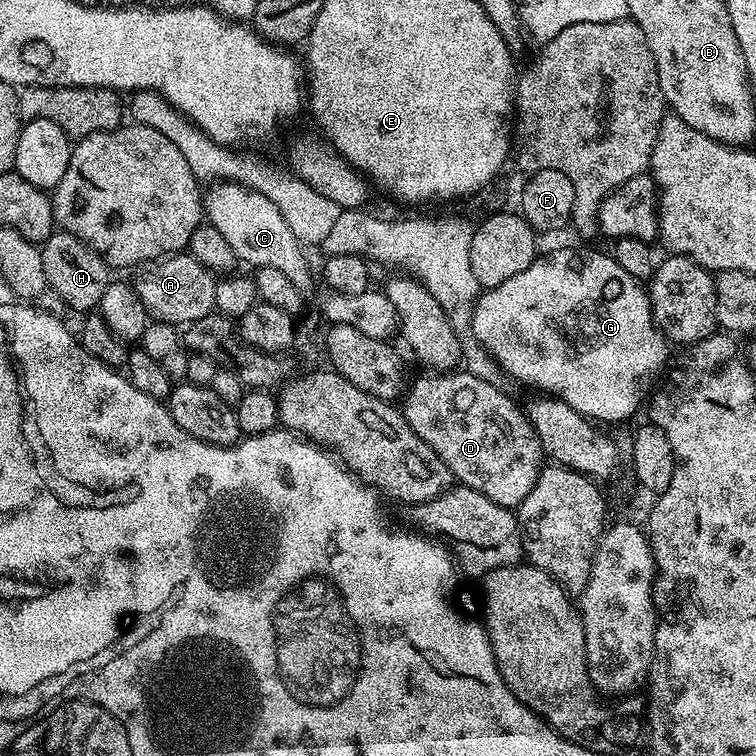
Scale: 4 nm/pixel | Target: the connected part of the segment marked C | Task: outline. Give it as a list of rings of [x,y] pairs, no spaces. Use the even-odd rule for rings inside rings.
[[[216,182],[209,188],[212,189],[209,192],[207,189],[203,193],[204,216],[207,223],[212,224],[214,230],[218,230],[218,234],[222,234],[222,238],[226,238],[230,250],[234,250],[237,261],[241,265],[252,264],[253,269],[282,270],[282,274],[286,274],[286,278],[290,278],[290,282],[294,282],[294,286],[298,286],[301,290],[308,290],[312,284],[312,276],[308,273],[308,260],[304,257],[305,249],[300,241],[294,238],[294,230],[290,230],[290,226],[286,226],[286,218],[282,218],[282,210],[278,210],[278,206],[274,202],[270,202],[270,198],[266,198],[261,192],[256,192],[252,188],[247,188],[245,184]]]

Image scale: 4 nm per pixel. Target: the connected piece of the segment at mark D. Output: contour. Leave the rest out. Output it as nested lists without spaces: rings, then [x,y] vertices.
[[[465,370],[437,371],[432,377],[420,376],[410,384],[403,397],[402,411],[414,434],[418,434],[418,438],[422,438],[422,442],[426,442],[426,446],[446,462],[453,477],[463,487],[486,494],[490,502],[498,502],[498,506],[503,508],[519,508],[526,494],[534,490],[534,482],[538,482],[540,469],[546,460],[538,434],[522,408],[504,393],[503,387],[484,382]]]

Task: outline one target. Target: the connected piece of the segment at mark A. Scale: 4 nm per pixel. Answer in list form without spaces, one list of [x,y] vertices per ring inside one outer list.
[[[187,254],[161,256],[159,260],[149,260],[135,269],[134,287],[142,306],[146,306],[153,321],[187,326],[206,318],[216,307],[217,277],[211,268],[202,266],[194,257]]]

